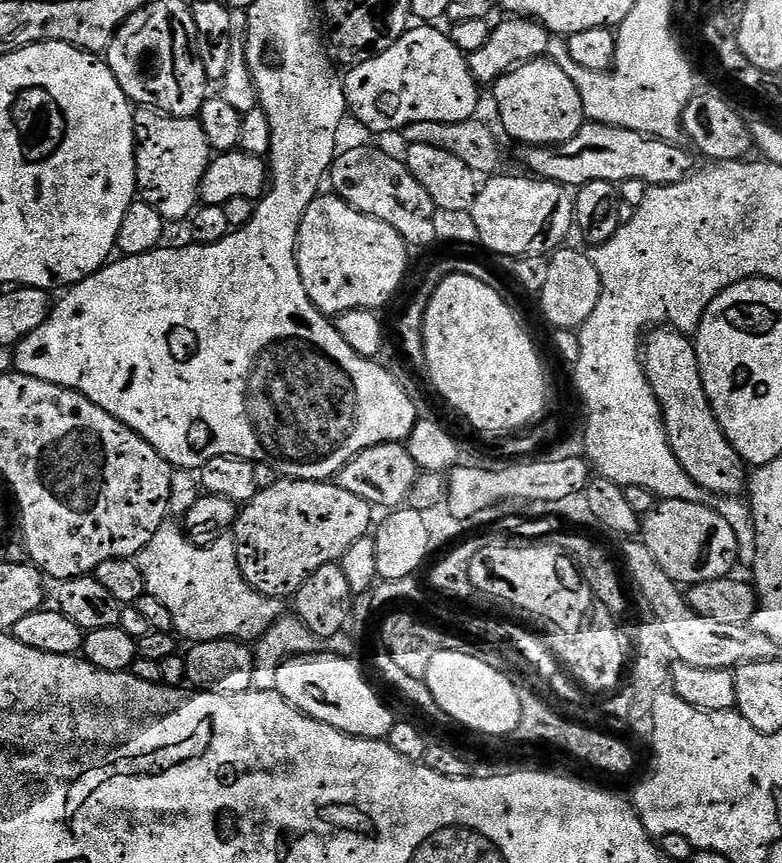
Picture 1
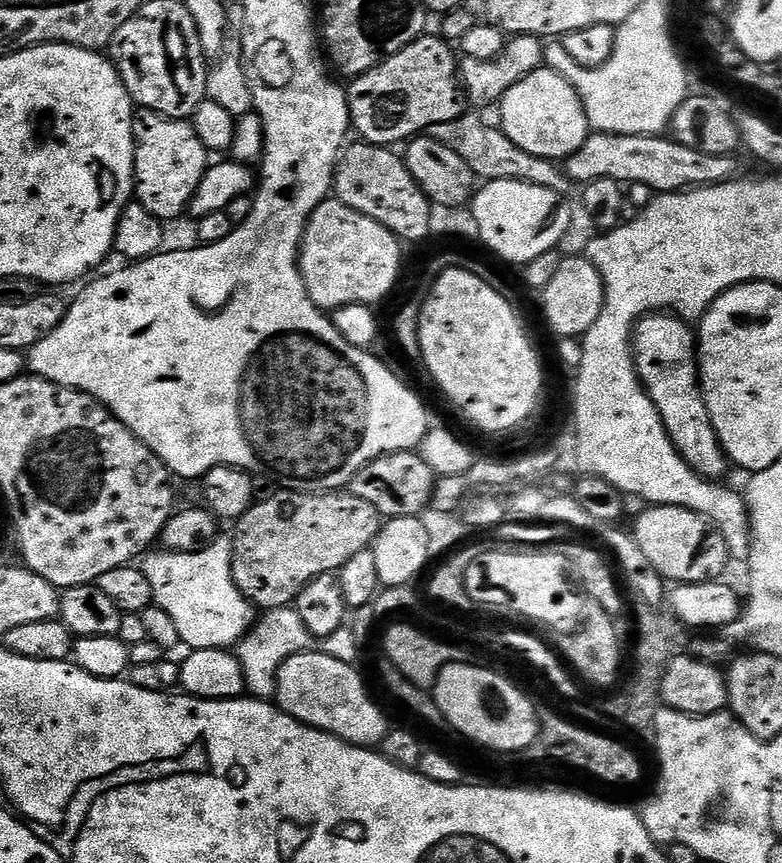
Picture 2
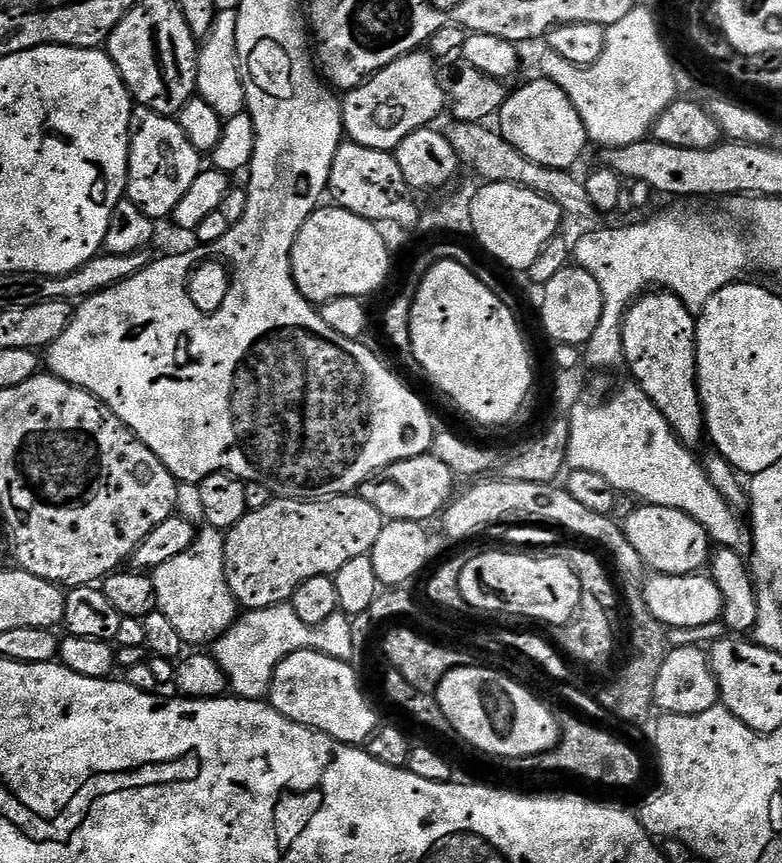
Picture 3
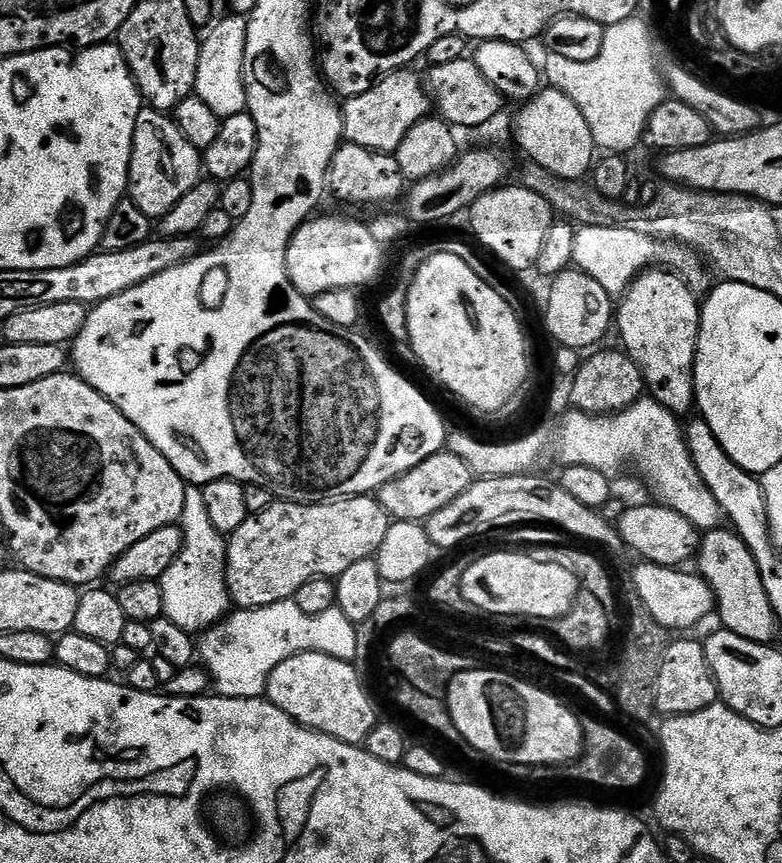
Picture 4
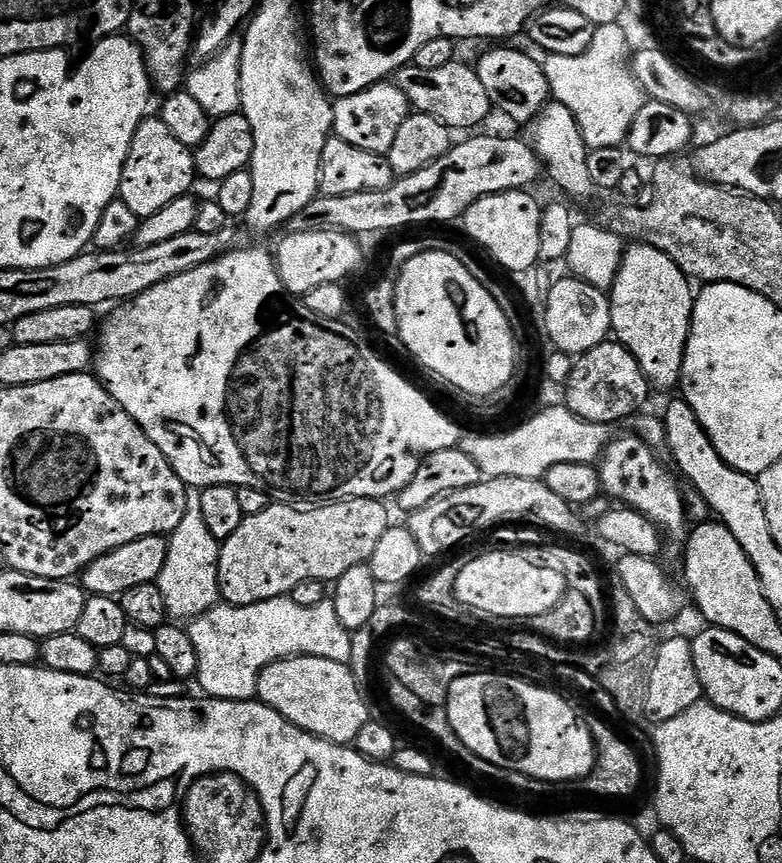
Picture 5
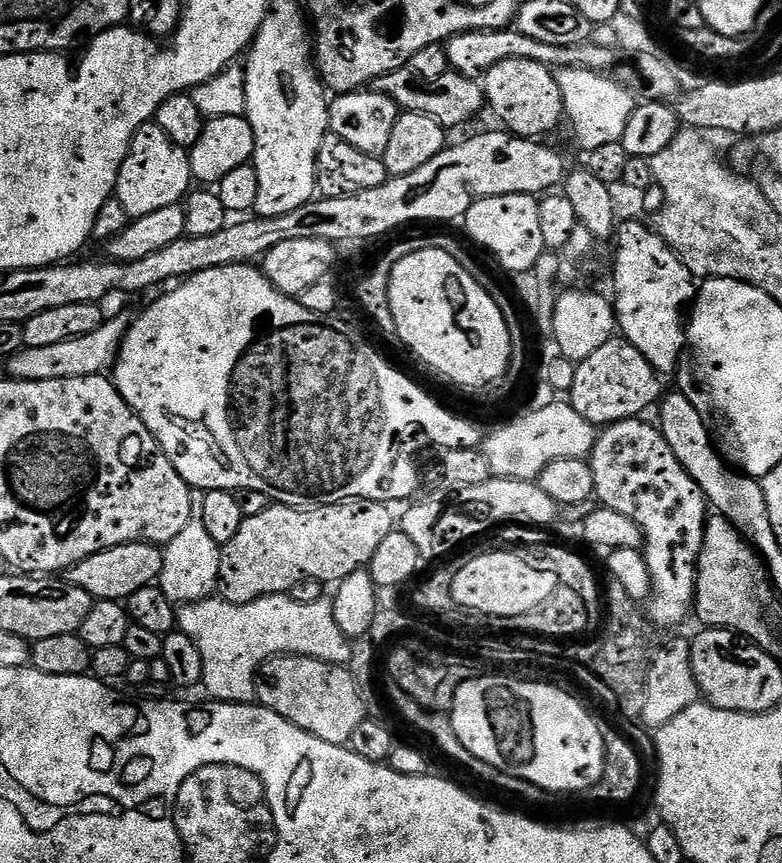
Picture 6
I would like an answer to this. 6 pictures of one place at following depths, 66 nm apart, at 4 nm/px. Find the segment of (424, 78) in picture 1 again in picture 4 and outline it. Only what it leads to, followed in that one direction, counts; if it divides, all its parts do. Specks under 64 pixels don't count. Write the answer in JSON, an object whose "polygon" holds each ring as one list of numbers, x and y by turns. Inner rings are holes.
{"polygon":[[412,70,390,72,377,79,370,90,360,96,349,96,343,101,344,140,350,144,373,148,376,152,395,153,415,124,430,112,430,101,425,88]]}

